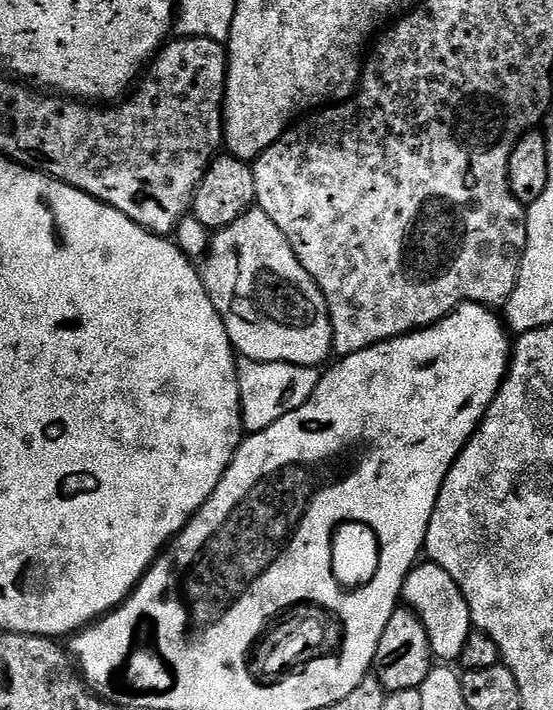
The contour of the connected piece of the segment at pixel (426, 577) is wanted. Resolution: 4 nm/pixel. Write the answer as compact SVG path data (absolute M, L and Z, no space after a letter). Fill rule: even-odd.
M420 562L404 579L402 600L418 614L422 626L426 626L433 657L440 662L459 661L462 646L466 646L466 638L474 631L474 625L466 598L462 590L458 590L458 582L454 582L454 578L450 578L442 566Z

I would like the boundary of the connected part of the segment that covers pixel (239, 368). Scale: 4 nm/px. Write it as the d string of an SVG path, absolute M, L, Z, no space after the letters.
M237 359L236 373L240 387L240 417L245 433L264 432L278 418L286 418L298 406L302 406L314 394L322 372L320 368L294 366L286 362L258 362L257 360Z

